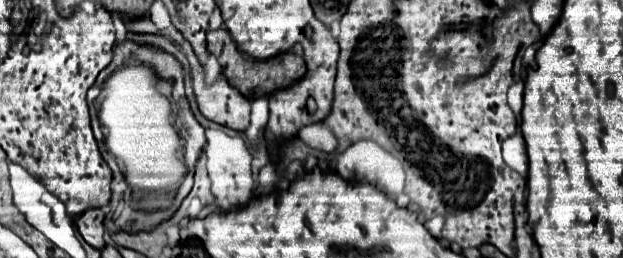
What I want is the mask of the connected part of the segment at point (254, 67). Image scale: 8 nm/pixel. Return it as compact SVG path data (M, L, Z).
M218 28L218 30L208 30L206 34L208 38L208 50L212 54L216 54L224 76L230 80L230 84L234 84L238 90L244 92L246 98L254 100L258 96L268 96L270 90L278 90L278 88L286 88L290 86L294 80L302 78L306 74L306 62L300 54L296 52L280 52L278 56L272 56L268 60L256 60L244 52L238 50L236 42L232 40L230 32L226 28Z

